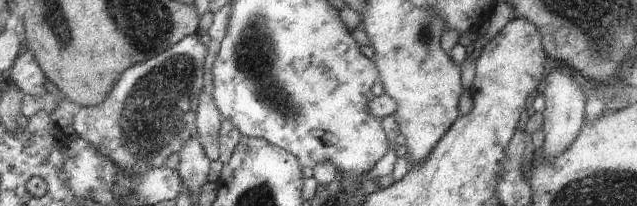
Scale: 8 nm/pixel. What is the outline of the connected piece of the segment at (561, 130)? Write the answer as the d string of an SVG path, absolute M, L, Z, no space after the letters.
M558 68L550 69L552 73L544 80L546 88L544 89L544 109L541 111L543 117L542 135L542 154L544 158L555 158L557 155L567 151L568 146L576 139L578 132L583 124L584 100L585 95L578 88L578 85L572 81L570 75L558 71Z

